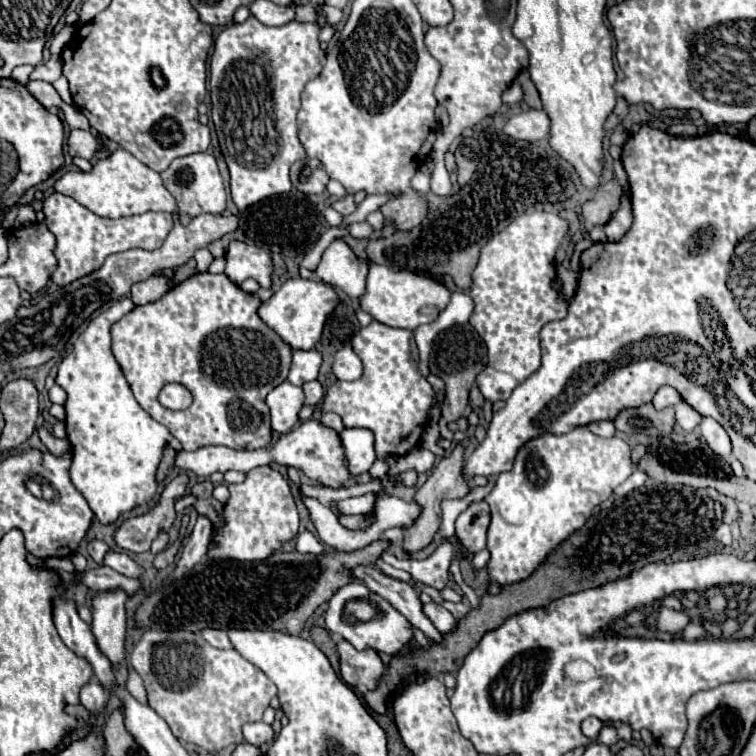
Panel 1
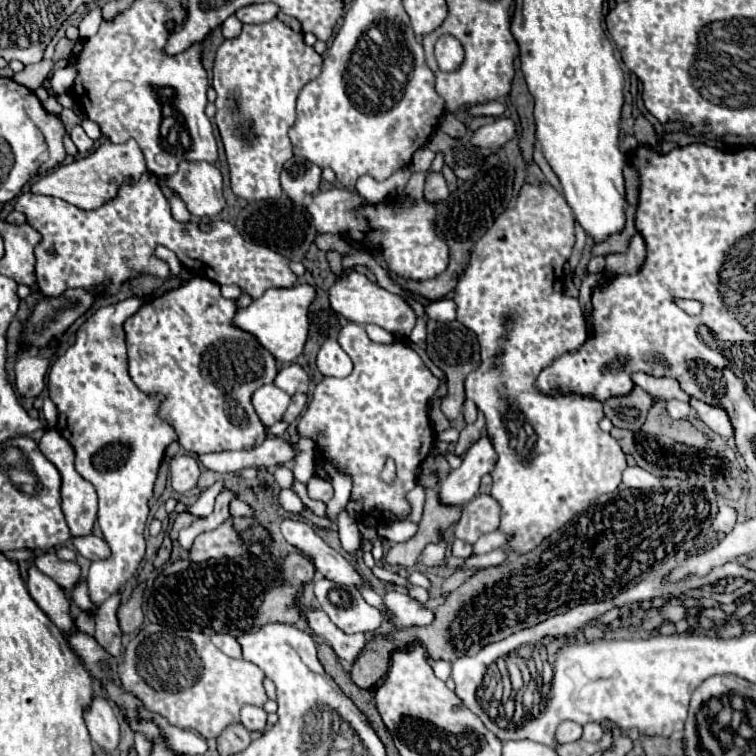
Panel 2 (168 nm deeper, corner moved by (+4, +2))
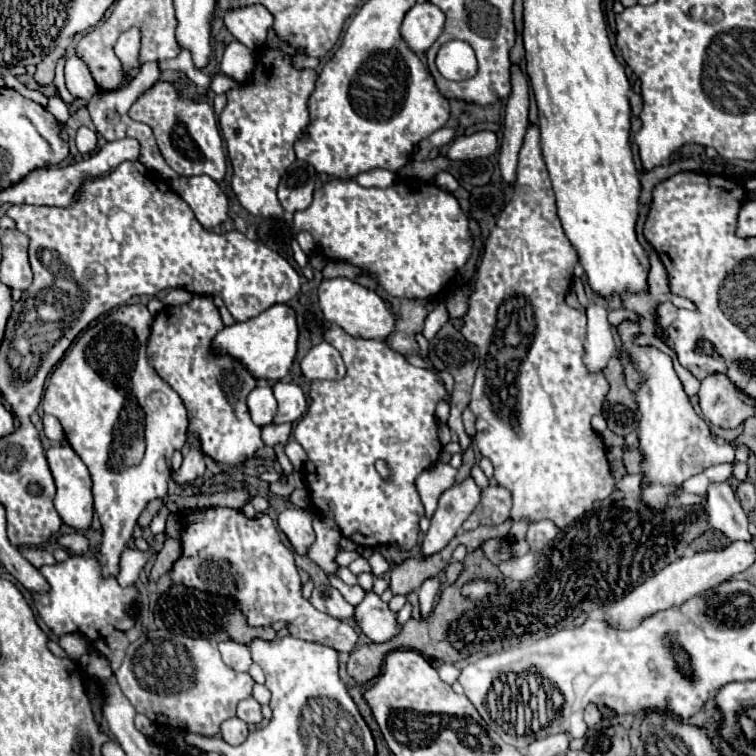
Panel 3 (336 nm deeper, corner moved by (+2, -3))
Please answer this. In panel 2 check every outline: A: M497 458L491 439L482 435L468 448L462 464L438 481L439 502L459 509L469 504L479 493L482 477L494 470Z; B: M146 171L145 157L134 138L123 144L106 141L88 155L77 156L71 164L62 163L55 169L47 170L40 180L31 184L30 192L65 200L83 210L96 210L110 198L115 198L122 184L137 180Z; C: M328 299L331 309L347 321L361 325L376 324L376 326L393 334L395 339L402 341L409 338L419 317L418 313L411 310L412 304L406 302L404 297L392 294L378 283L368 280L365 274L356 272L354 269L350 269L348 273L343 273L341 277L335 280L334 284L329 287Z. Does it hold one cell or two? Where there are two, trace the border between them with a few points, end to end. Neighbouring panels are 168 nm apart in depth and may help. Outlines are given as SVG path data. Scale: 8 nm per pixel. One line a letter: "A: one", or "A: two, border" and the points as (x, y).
A: one
B: one
C: one

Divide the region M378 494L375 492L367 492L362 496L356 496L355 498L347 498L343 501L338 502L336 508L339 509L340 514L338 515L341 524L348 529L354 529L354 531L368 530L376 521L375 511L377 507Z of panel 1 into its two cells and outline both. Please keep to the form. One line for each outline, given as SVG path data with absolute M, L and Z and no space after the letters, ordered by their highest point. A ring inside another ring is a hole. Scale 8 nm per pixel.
M367 492L362 496L347 498L338 502L336 508L339 509L340 515L372 515L377 507L378 494Z
M374 513L372 515L338 515L341 524L348 529L354 529L354 531L368 530L376 521Z

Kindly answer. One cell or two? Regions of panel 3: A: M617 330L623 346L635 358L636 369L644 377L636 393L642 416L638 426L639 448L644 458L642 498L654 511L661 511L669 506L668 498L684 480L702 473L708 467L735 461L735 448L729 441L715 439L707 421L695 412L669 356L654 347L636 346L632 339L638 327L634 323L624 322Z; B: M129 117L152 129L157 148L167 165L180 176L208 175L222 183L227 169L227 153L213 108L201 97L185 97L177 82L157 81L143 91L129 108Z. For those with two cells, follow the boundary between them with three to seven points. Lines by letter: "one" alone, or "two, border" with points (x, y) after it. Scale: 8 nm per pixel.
A: one
B: one

